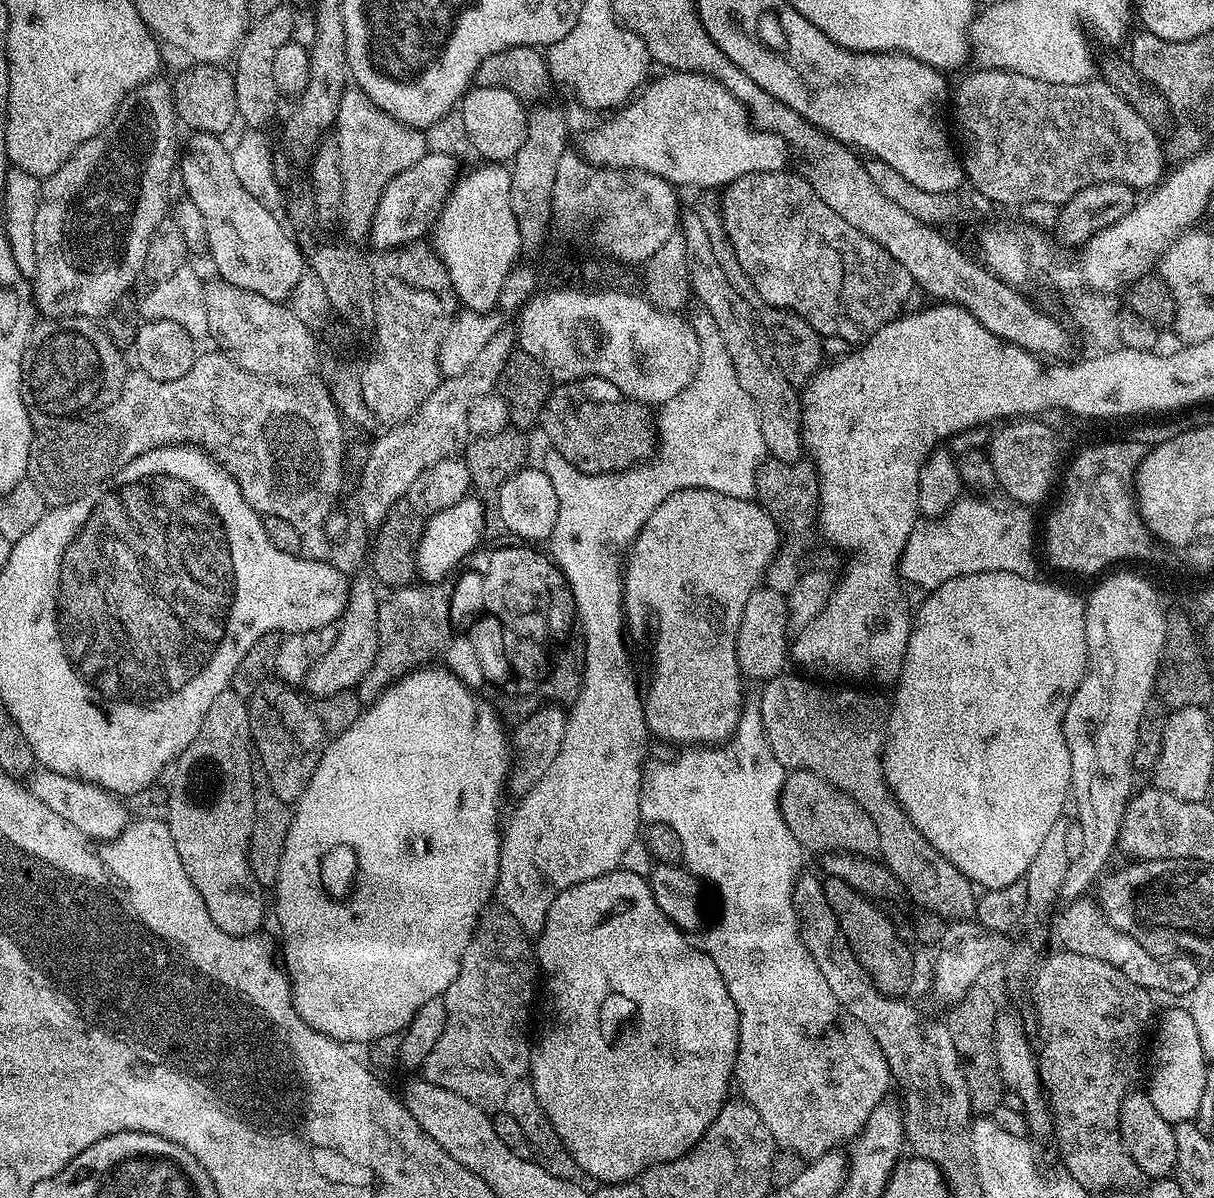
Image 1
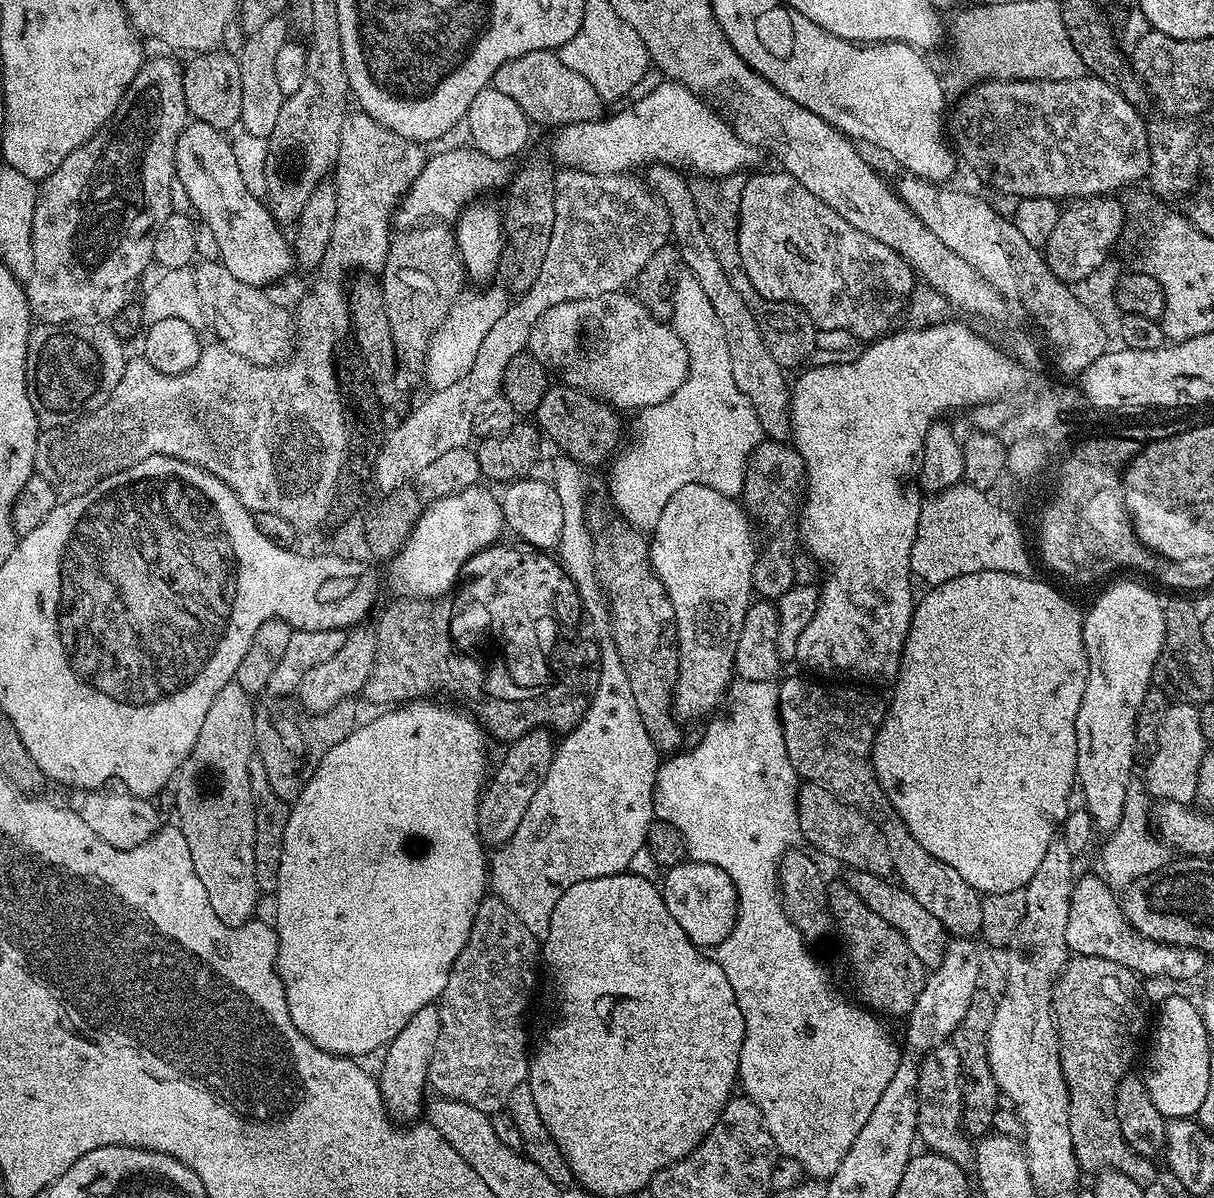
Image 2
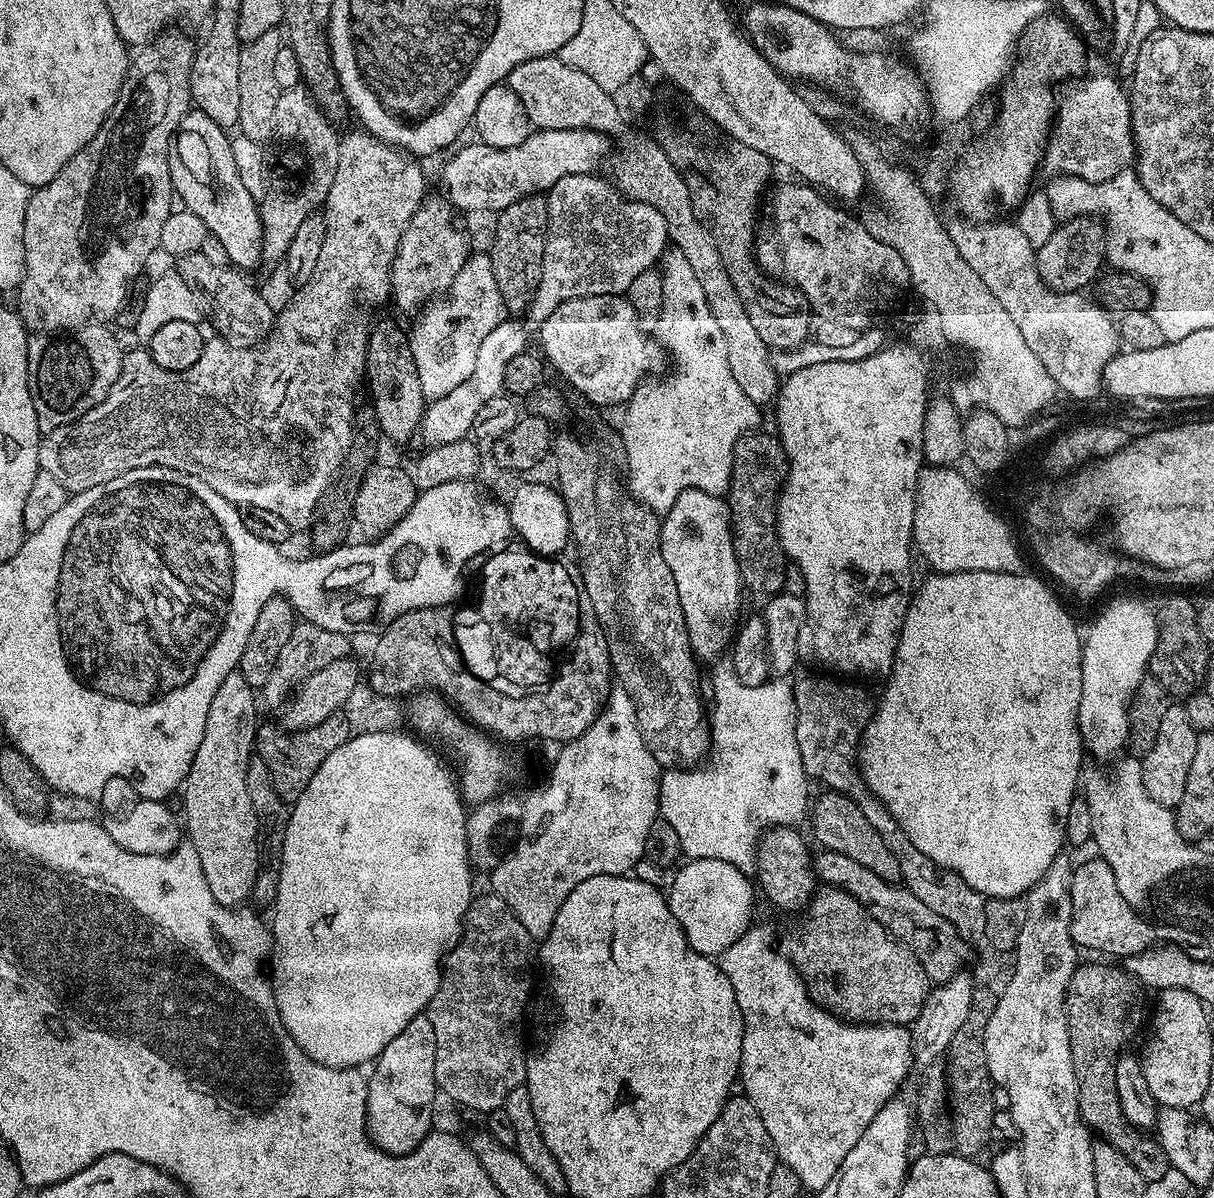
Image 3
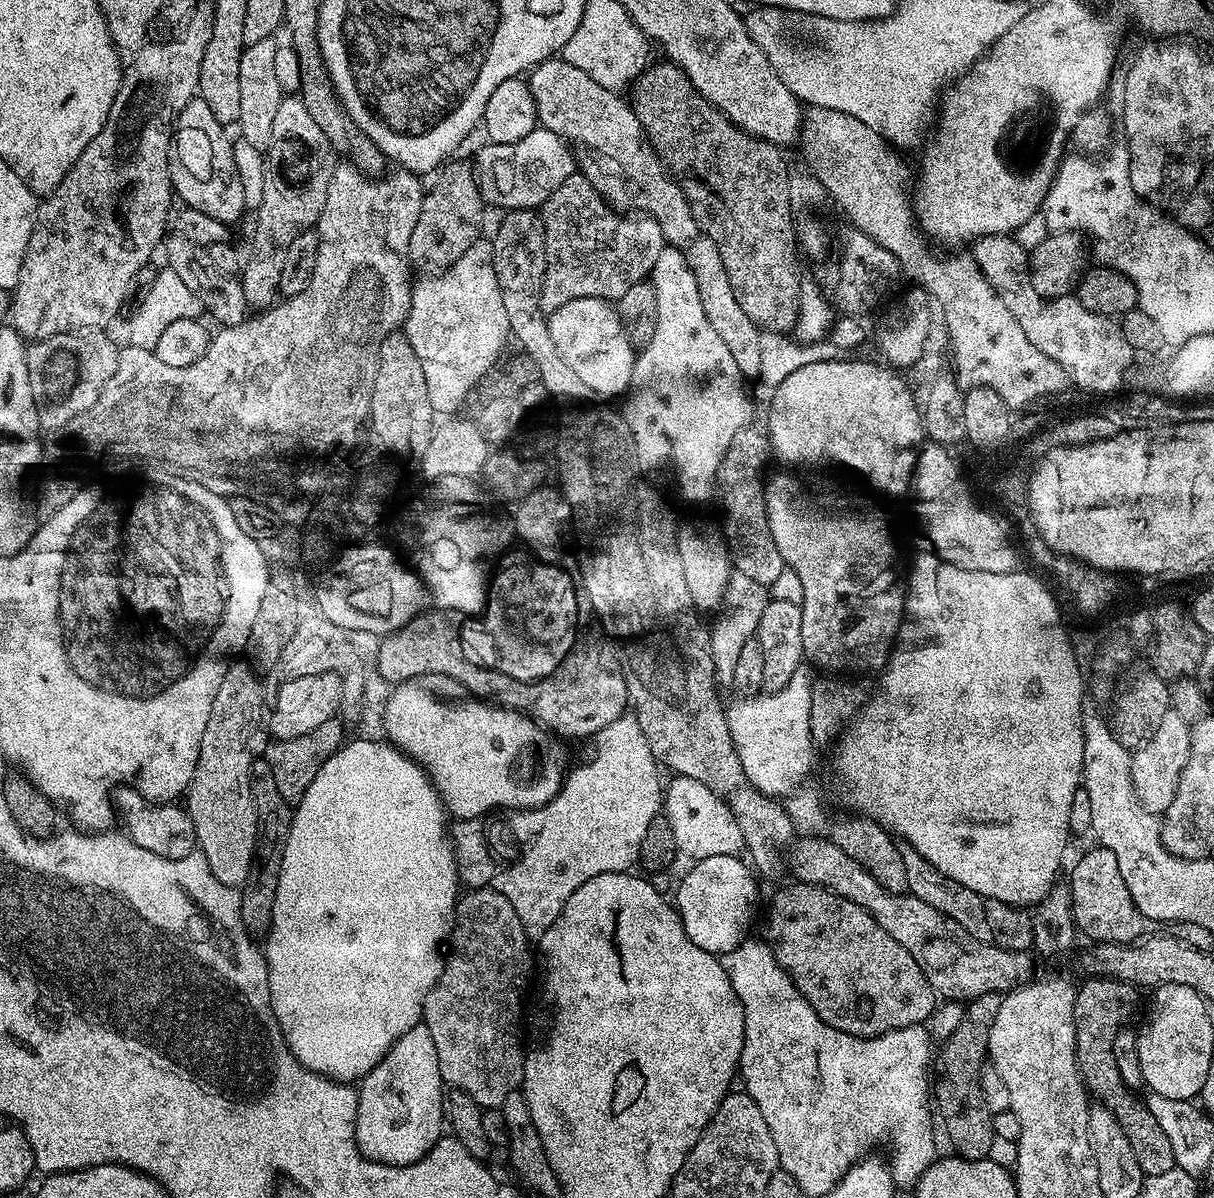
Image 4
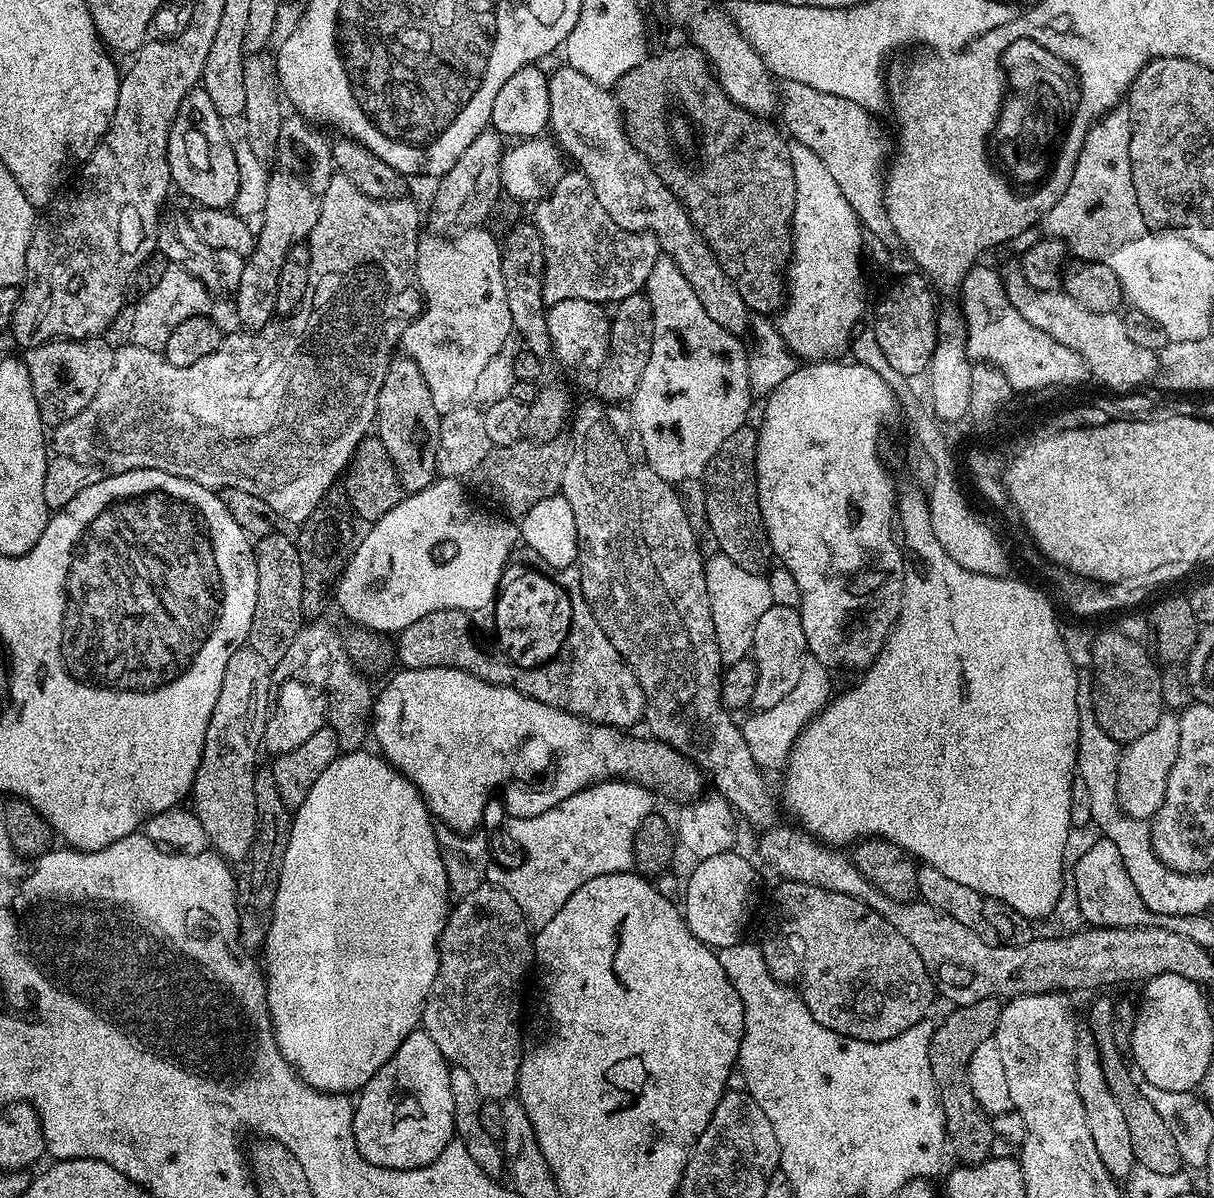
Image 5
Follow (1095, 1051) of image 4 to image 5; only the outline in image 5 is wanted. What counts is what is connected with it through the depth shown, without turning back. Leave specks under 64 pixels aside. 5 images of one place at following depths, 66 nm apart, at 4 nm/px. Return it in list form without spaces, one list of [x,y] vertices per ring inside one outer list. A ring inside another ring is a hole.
[[[1110,999],[1096,1000],[1092,1004],[1092,1009],[1088,1012],[1088,1024],[1095,1042],[1096,1049],[1100,1051],[1100,1061],[1102,1070],[1106,1074],[1106,1082],[1118,1102],[1122,1106],[1122,1114],[1126,1118],[1126,1127],[1130,1129],[1130,1146],[1132,1153],[1136,1155],[1136,1164],[1146,1166],[1146,1170],[1155,1170],[1157,1174],[1170,1174],[1179,1172],[1182,1168],[1182,1150],[1178,1146],[1175,1134],[1172,1133],[1172,1125],[1168,1123],[1168,1118],[1158,1114],[1154,1106],[1150,1103],[1150,1098],[1146,1098],[1143,1087],[1138,1083],[1137,1077],[1128,1073],[1128,1068],[1124,1065],[1121,1049],[1116,1047],[1112,1041],[1112,1021],[1114,1019],[1114,1004]]]

